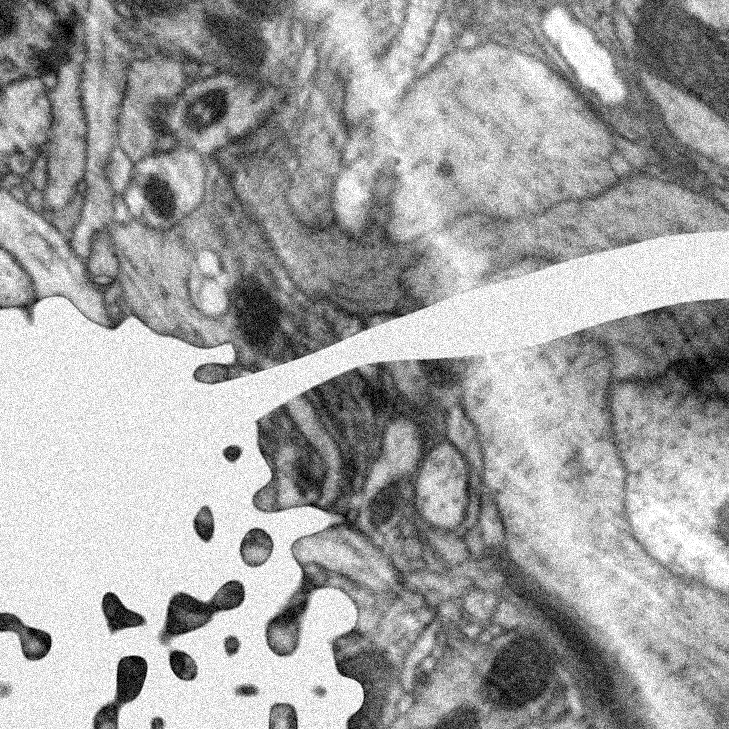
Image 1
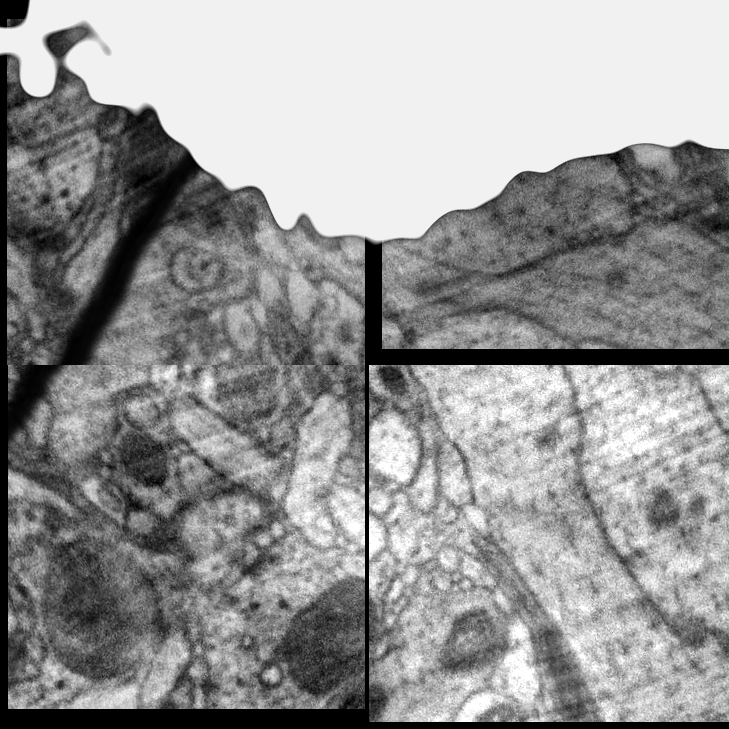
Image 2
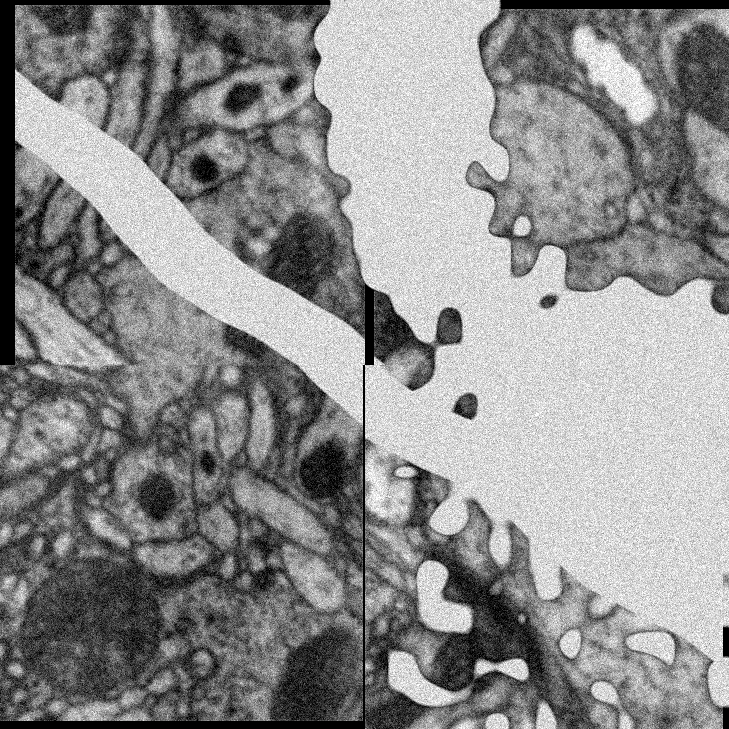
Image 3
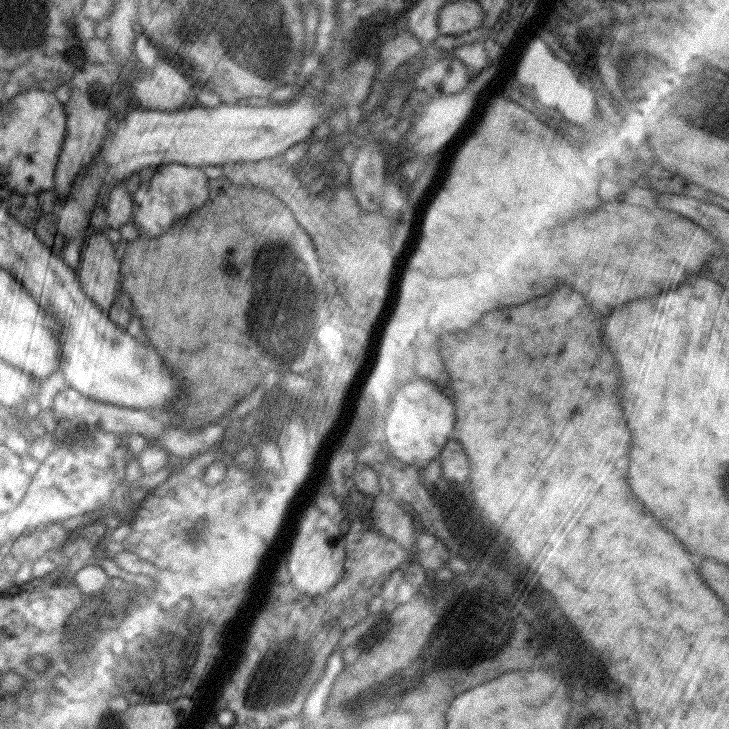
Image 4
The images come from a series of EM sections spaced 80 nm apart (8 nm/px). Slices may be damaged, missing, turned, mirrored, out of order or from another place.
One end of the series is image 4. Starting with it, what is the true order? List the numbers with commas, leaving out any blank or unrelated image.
4, 3, 1, 2

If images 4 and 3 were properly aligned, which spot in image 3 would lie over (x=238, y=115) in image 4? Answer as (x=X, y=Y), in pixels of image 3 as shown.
(x=273, y=67)

